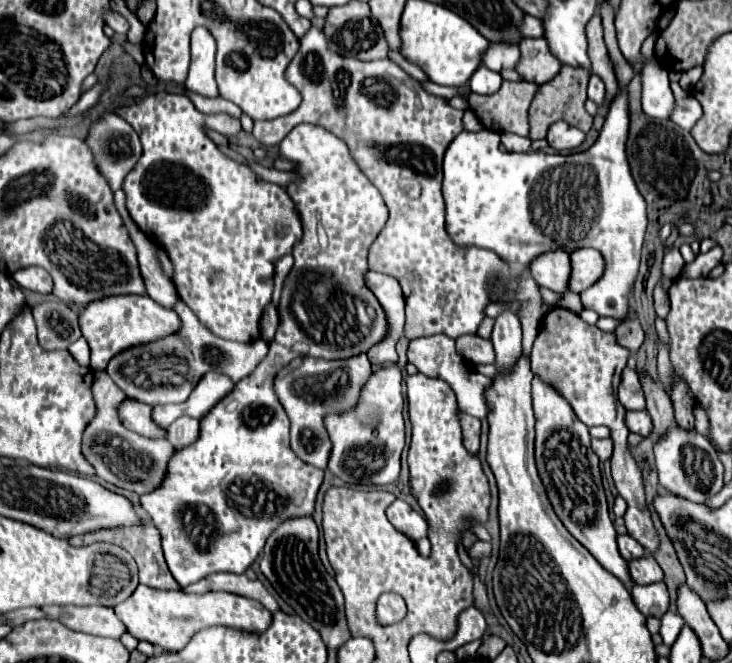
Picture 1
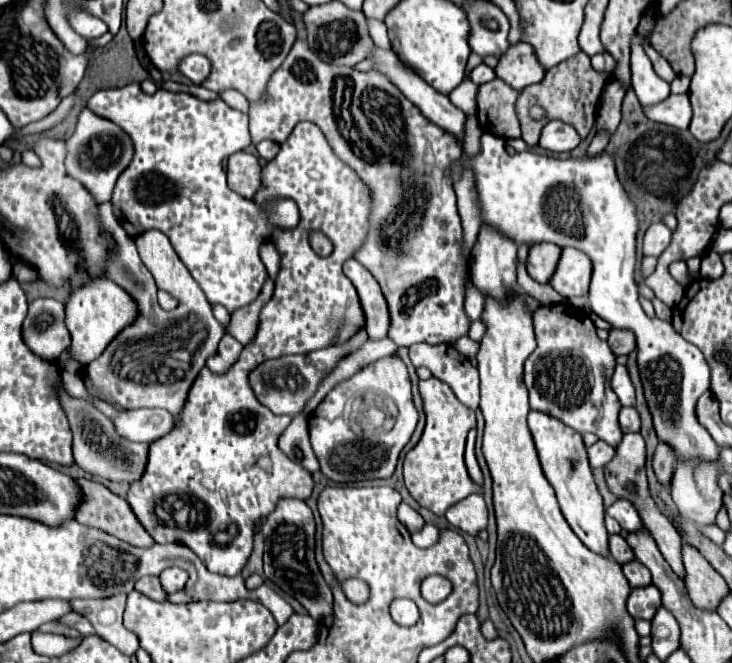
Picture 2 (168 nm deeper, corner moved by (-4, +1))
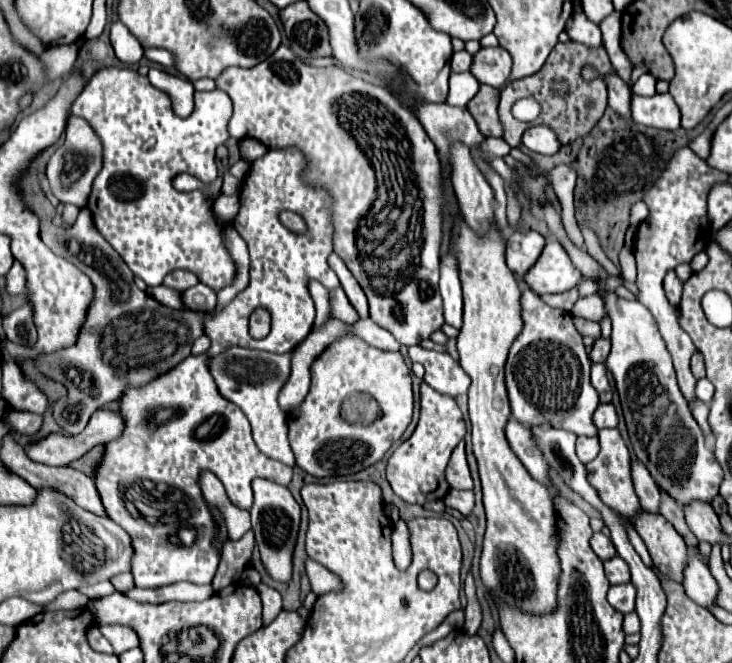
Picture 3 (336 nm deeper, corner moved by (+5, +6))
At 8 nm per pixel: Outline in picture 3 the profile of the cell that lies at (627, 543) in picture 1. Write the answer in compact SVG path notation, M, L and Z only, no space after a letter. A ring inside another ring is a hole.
M595 532L595 534L591 536L589 546L593 548L593 552L595 552L601 560L609 560L609 558L615 556L615 548L613 548L611 540L609 540L605 534L601 534L601 532Z

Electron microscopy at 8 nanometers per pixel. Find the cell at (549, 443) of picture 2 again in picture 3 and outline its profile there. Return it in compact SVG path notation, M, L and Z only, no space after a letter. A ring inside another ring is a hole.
M511 418L511 420L507 422L507 426L505 426L505 438L507 438L509 448L513 450L513 454L517 454L517 458L519 458L521 464L525 466L525 470L527 470L535 480L539 480L543 486L547 486L547 488L555 494L555 490L551 488L551 484L549 484L549 480L547 480L549 466L547 466L547 462L543 460L541 452L537 450L529 426L523 426L521 422L517 422L515 418Z

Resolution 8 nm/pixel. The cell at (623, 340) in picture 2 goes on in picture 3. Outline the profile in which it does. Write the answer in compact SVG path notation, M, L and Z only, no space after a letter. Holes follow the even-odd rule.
M599 338L591 348L591 354L589 354L591 362L605 362L609 356L609 348L611 348L611 342L605 338Z

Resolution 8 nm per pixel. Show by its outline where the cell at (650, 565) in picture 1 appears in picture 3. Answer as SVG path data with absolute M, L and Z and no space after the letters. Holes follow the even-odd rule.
M609 558L603 562L603 570L605 570L605 576L611 584L627 584L631 580L631 574L629 574L629 566L619 558Z

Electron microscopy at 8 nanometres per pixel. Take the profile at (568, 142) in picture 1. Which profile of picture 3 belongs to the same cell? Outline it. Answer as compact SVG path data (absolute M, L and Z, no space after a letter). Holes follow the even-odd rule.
M531 126L525 130L523 134L523 146L527 146L531 152L537 154L555 154L559 150L559 142L557 136L551 128L547 126Z

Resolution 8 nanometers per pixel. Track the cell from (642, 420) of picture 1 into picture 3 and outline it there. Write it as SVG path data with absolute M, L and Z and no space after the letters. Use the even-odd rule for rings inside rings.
M599 404L593 412L593 424L597 428L615 428L617 426L617 412L613 404Z

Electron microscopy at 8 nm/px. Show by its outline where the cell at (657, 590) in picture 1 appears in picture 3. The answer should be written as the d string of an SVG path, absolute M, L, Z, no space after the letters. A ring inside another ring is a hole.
M619 584L611 586L607 592L607 600L613 608L617 608L623 614L629 614L635 610L635 586L633 584Z

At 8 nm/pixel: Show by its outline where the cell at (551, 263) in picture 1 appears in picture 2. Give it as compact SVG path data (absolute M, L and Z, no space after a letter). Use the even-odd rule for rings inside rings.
M538 243L538 245L532 245L530 247L530 255L528 255L528 275L542 283L542 285L548 285L556 267L558 267L558 261L560 261L560 255L562 255L562 249L554 243Z

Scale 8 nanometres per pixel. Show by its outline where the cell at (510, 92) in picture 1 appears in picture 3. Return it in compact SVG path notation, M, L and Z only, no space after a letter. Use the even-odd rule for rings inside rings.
M481 86L481 90L473 96L473 100L467 104L467 110L475 118L481 134L485 138L489 136L501 136L503 128L497 116L497 90L491 86Z

